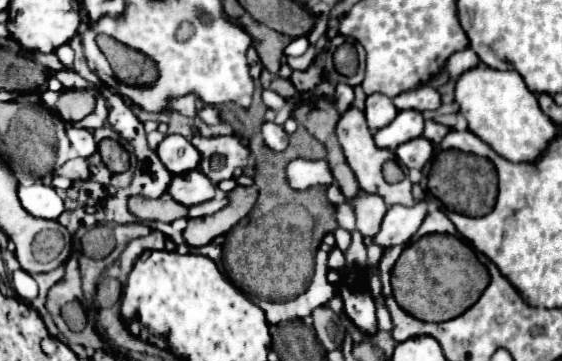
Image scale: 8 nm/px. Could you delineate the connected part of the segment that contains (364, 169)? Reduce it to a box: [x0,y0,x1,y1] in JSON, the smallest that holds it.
[337,107,415,207]

